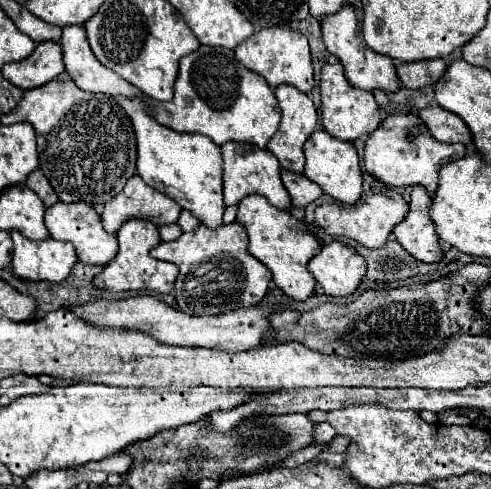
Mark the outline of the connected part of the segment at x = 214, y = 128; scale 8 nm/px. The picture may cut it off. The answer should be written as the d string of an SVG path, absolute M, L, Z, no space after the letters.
M205 44L181 60L173 100L153 102L153 112L153 118L163 126L175 132L205 134L219 146L237 140L265 148L281 120L277 98L267 80L245 68L233 50Z

